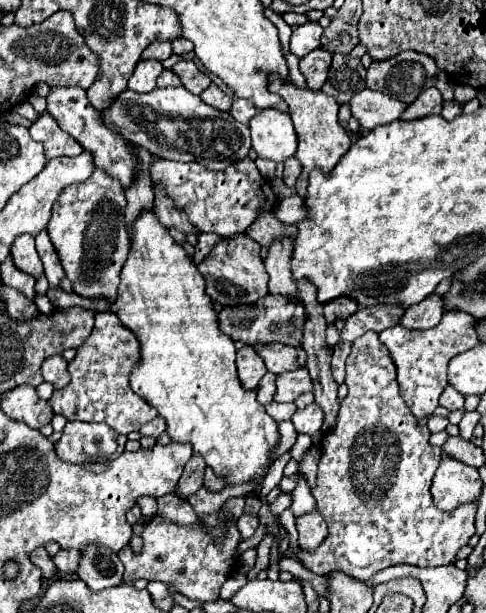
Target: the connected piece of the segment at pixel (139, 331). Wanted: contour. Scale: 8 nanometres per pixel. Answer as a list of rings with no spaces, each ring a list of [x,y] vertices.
[[[154,211],[140,213],[132,225],[132,245],[120,273],[118,297],[112,309],[116,309],[120,323],[124,317],[122,325],[130,329],[140,343],[140,363],[130,375],[130,389],[156,407],[158,415],[166,419],[170,439],[192,443],[194,453],[204,457],[206,465],[212,467],[216,475],[224,477],[228,485],[262,479],[268,471],[268,457],[280,439],[276,421],[256,401],[256,391],[244,391],[244,387],[240,387],[234,363],[236,349],[232,339],[218,331],[218,313],[212,307],[212,299],[204,293],[204,277],[186,249],[160,225]]]

